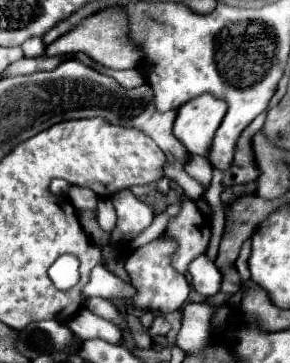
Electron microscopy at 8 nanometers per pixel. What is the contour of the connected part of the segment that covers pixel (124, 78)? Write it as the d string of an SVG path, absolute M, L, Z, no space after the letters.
M79 55L79 61L81 63L89 63L93 69L97 69L97 71L103 71L103 75L113 75L113 79L117 81L117 83L121 83L123 87L127 87L127 89L133 89L133 87L139 87L139 85L143 85L145 83L145 77L143 77L143 71L139 71L139 69L131 69L131 71L113 71L113 69L107 69L107 67L103 67L103 65L97 65L93 59L89 59L87 55Z

